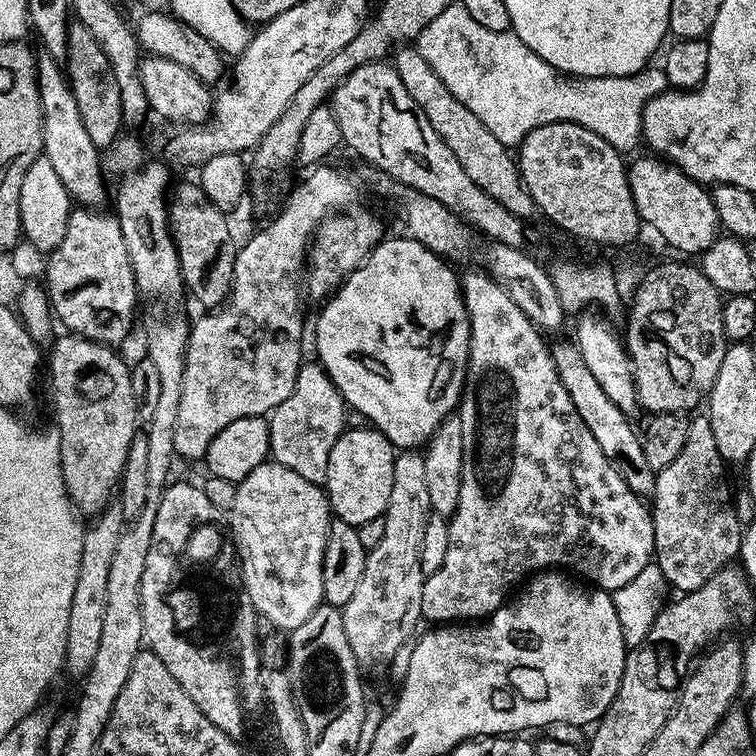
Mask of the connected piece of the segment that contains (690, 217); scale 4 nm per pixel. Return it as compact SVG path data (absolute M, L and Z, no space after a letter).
M654 154L647 155L637 155L628 166L628 185L641 221L654 226L658 238L674 249L684 254L701 255L719 239L722 230L711 193L675 165Z

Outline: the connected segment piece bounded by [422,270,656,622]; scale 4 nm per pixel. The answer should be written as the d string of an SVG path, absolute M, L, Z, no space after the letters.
M483 270L463 273L460 290L464 294L464 305L470 322L468 370L464 373L464 392L460 395L458 405L458 415L462 422L462 478L458 486L458 506L448 520L446 562L442 562L442 566L434 570L434 574L427 576L424 581L423 619L436 620L432 622L483 621L506 603L510 593L525 577L541 570L567 570L583 578L587 583L605 590L626 586L630 578L634 578L650 563L656 550L649 505L638 494L634 494L634 490L630 490L626 482L622 482L618 470L614 470L614 466L606 462L606 454L602 454L598 442L594 442L594 434L590 434L586 422L578 418L578 410L574 410L574 402L570 402L570 394L566 394L566 386L562 386L558 378L558 370L552 361L549 345L547 343L544 345L545 337L541 329L537 328L530 318L526 318L526 314L522 314L522 310L514 306L514 302L510 302L510 294L506 294L506 290L502 290L502 286L498 286L498 282L494 282L494 278Z

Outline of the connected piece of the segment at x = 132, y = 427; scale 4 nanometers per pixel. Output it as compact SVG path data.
M63 334L52 344L52 353L47 353L46 368L52 379L52 404L56 407L54 431L60 437L60 461L62 478L72 499L72 507L84 518L95 518L109 507L117 491L120 475L126 466L126 454L130 454L130 442L138 435L138 413L132 370L129 361L119 356L115 347L99 344L84 336Z

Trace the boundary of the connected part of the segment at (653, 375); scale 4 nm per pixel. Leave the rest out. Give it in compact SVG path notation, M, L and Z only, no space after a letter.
M695 263L660 264L643 273L643 280L630 301L630 307L626 351L636 373L636 393L641 409L648 414L687 413L687 408L694 407L699 400L701 403L711 392L714 378L718 378L718 366L722 366L722 358L730 343L722 330L724 306L721 292Z

